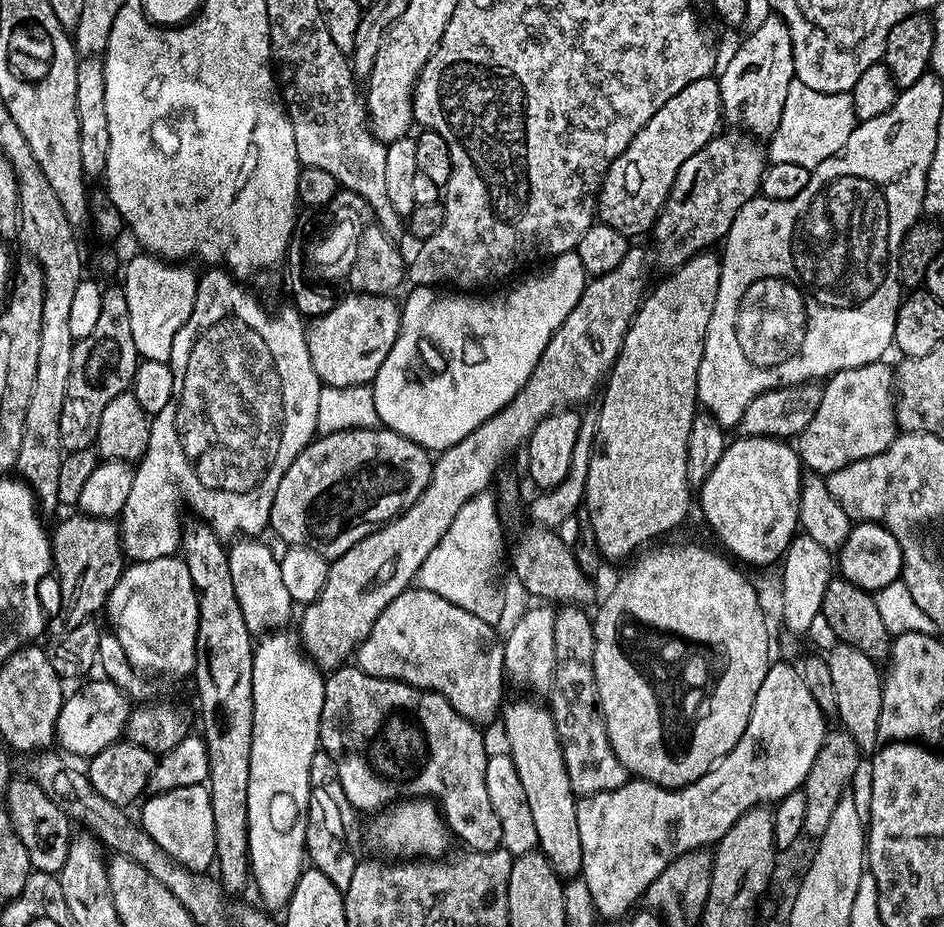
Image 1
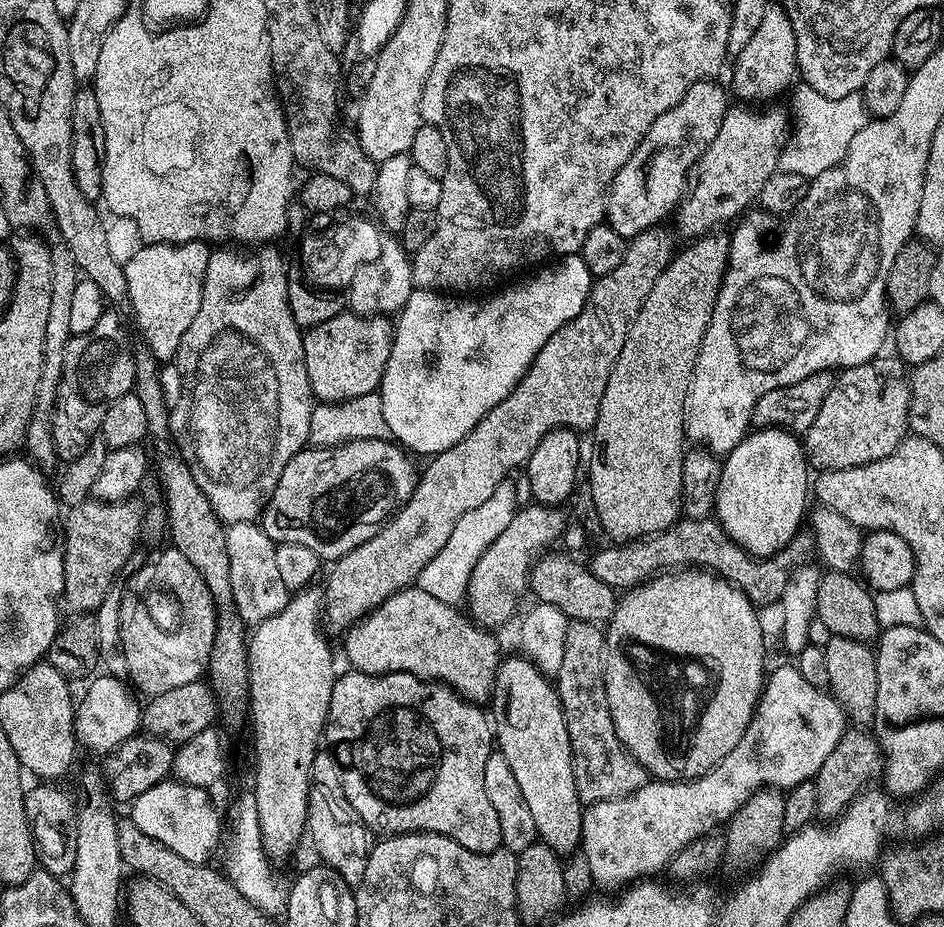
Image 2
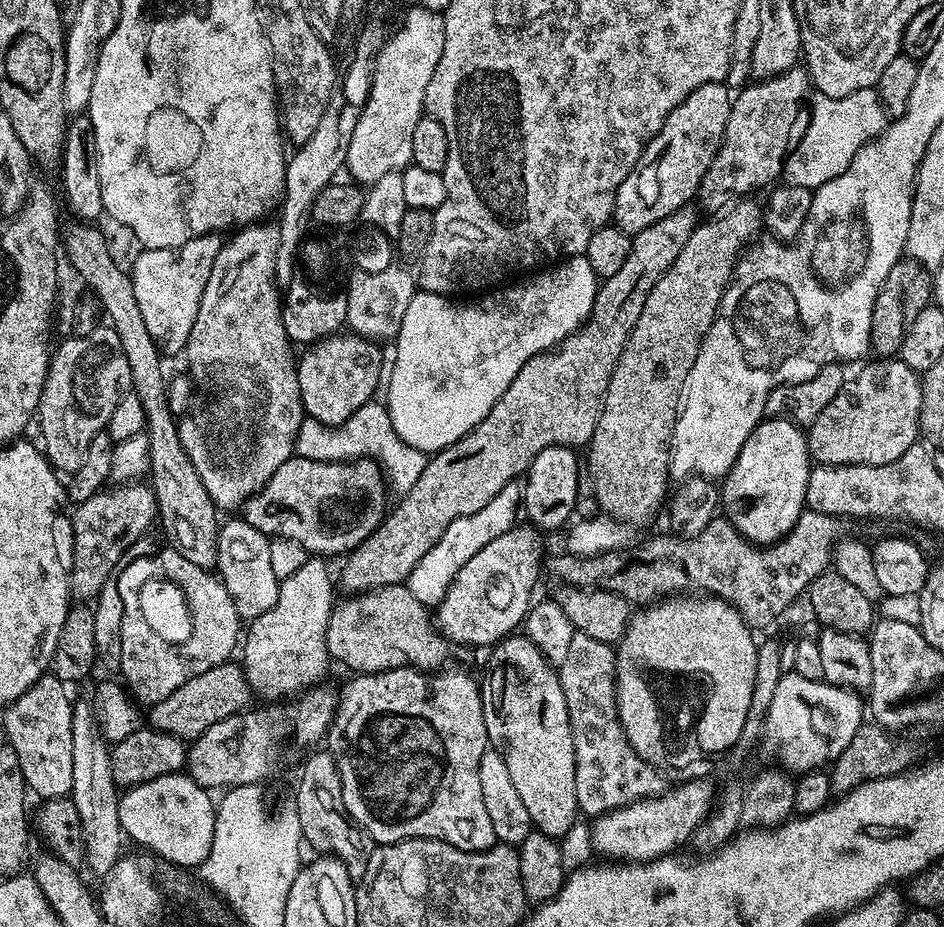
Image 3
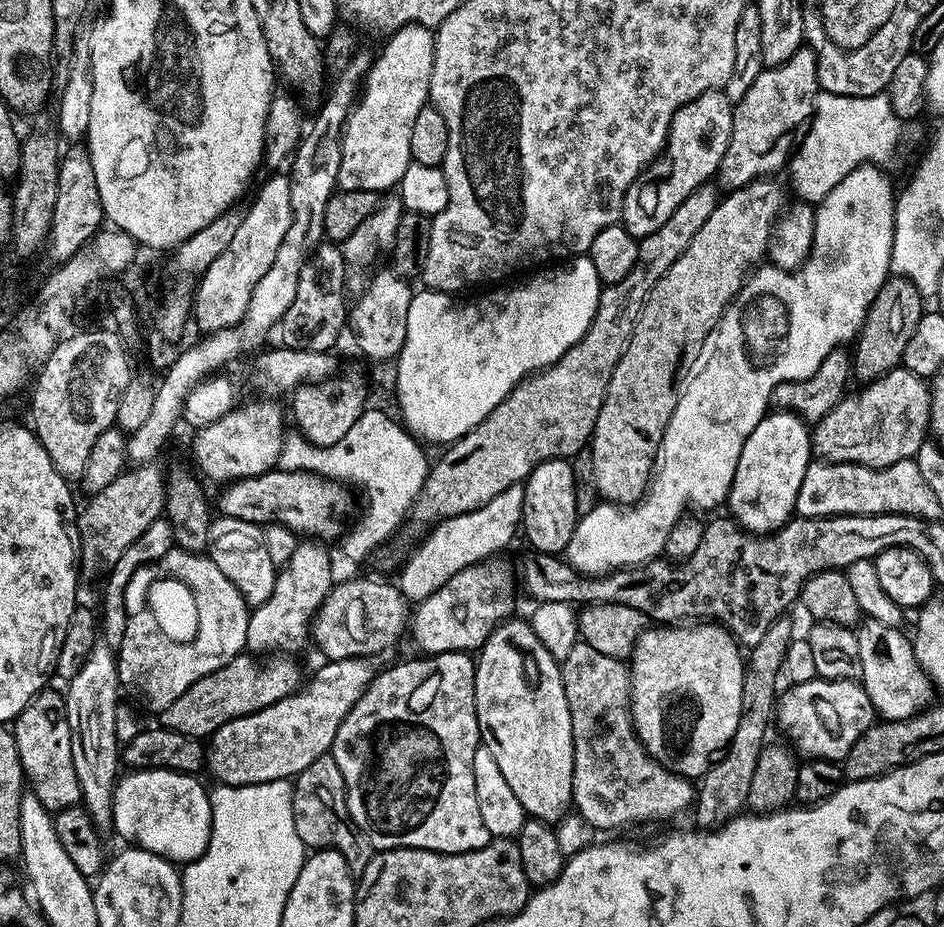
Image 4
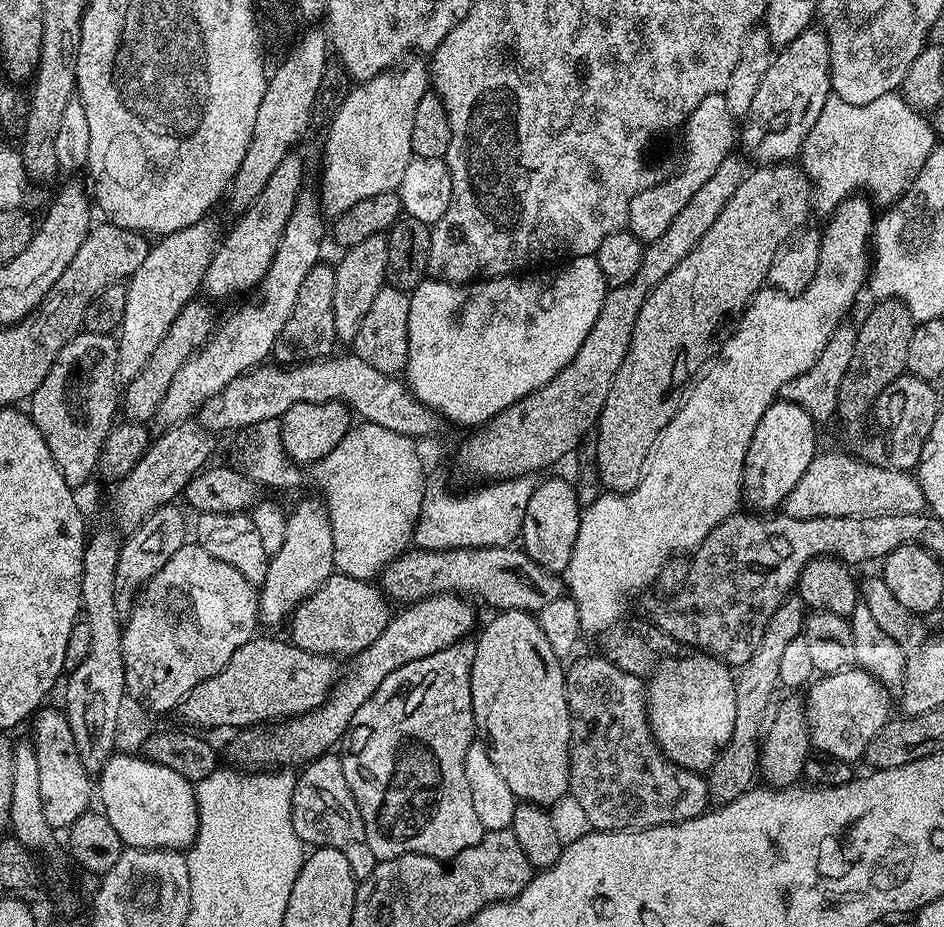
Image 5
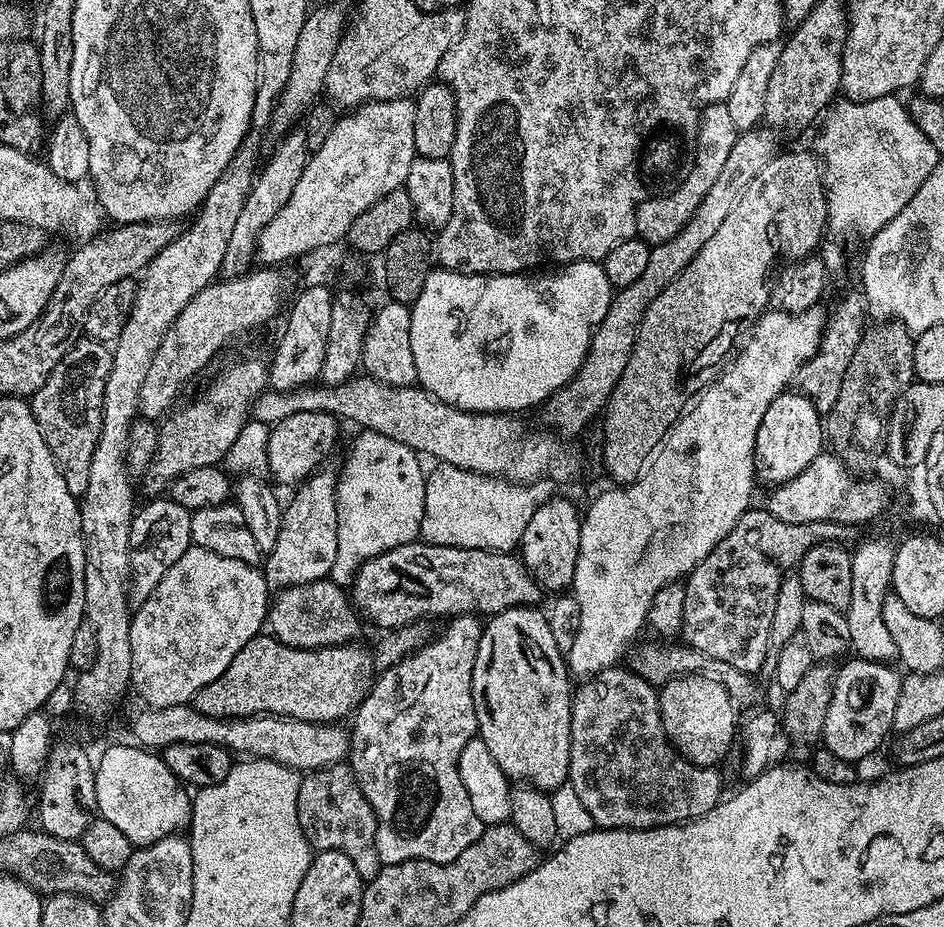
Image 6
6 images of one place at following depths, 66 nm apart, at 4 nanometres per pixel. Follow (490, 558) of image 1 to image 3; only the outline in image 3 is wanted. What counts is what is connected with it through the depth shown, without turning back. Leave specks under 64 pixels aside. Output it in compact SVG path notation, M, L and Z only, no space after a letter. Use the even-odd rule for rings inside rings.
M513 482L502 486L502 490L498 490L498 494L490 498L490 502L486 502L486 506L478 510L478 514L466 514L466 518L450 522L450 526L446 526L446 534L442 534L442 538L438 538L426 558L422 558L422 562L418 562L414 570L410 570L406 581L410 594L414 594L414 598L418 598L418 602L423 604L440 604L450 582L454 582L454 574L458 574L458 570L462 570L462 566L466 566L466 562L470 562L470 558L474 558L474 554L478 554L478 550L482 550L486 542L498 538L498 534L508 532L514 527L517 523L516 512L518 516L521 508L522 488L519 483Z

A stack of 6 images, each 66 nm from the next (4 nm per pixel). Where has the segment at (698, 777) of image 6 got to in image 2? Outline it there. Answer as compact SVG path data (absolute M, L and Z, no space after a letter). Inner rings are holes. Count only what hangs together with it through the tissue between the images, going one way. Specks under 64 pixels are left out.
M571 621L566 630L562 666L554 678L554 687L562 714L566 718L566 734L570 734L570 750L574 762L574 786L581 805L587 806L634 794L649 783L647 770L622 746L610 718L604 681L606 636L601 625Z

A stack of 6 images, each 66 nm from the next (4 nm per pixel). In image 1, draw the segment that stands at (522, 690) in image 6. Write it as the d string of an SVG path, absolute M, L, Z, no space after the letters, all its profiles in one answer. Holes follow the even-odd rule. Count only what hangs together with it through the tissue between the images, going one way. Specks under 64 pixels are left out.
M509 699L502 708L504 736L508 739L507 755L512 757L514 770L522 782L526 802L530 802L530 814L538 829L538 851L547 858L550 866L562 878L576 878L582 873L582 838L578 835L578 797L570 786L570 774L566 774L566 762L562 758L562 746L558 742L558 730L551 712L539 699Z

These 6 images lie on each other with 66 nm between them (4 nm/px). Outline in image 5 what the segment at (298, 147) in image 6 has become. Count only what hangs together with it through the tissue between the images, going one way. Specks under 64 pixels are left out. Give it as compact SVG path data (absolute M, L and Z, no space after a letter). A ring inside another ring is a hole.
M299 154L282 158L274 174L270 174L270 182L266 182L262 194L258 194L255 202L233 223L236 225L226 232L204 275L202 292L209 301L224 300L235 292L248 292L251 288L253 291L263 280L266 270L270 270L270 262L278 250L278 242L296 200L302 195L303 174L304 160Z

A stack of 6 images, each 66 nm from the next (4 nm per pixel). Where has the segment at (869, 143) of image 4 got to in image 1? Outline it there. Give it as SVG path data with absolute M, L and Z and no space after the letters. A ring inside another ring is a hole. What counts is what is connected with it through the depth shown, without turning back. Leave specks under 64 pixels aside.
M792 80L790 90L786 93L782 118L766 144L767 163L795 162L797 166L806 166L810 170L817 168L819 164L826 162L826 158L843 152L846 138L850 138L857 123L851 92L826 94L810 90L806 82Z

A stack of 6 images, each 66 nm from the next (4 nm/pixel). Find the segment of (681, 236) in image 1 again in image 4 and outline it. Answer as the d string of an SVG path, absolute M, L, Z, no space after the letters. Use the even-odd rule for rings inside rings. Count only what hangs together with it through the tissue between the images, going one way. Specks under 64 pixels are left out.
M801 46L797 52L790 54L786 64L777 68L765 67L758 78L754 78L744 97L735 101L732 110L734 126L730 130L730 146L726 146L726 154L720 163L719 187L724 190L741 188L755 180L771 177L776 174L772 172L779 168L781 171L794 148L792 135L800 123L803 125L811 121L820 91L818 62L807 46Z

